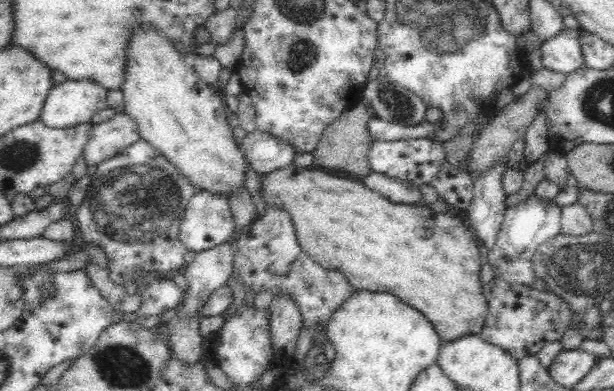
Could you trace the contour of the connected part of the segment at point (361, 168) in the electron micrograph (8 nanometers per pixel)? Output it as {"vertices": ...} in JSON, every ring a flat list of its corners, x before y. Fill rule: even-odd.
{"vertices":[[362,101,344,110,340,118,336,118,323,130,319,143,312,152,314,159,311,166,359,179,372,172,369,165,369,150,374,140,368,130,368,121,374,116,372,109,368,112]]}

